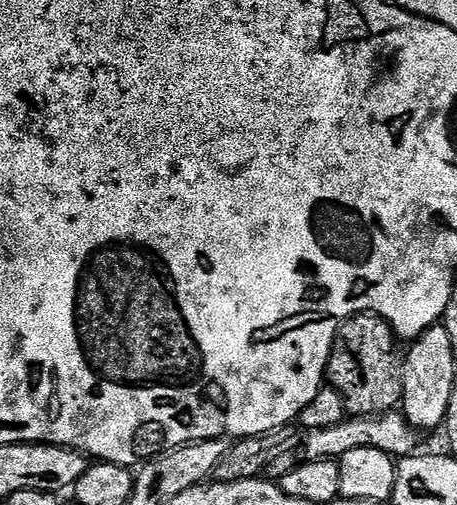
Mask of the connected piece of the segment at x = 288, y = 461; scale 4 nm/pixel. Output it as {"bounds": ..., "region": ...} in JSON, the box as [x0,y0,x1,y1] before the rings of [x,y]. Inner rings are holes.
{"bounds":[263,411,418,482],"region":[[[400,411],[381,413],[375,417],[352,415],[334,427],[304,429],[302,435],[289,449],[288,446],[281,447],[274,455],[274,459],[270,459],[270,463],[263,472],[263,476],[267,480],[279,482],[280,478],[286,476],[287,473],[306,463],[336,461],[342,455],[346,455],[346,451],[354,451],[358,447],[370,447],[374,451],[388,453],[393,459],[410,457],[417,452],[416,437],[418,437],[418,431]]]}

